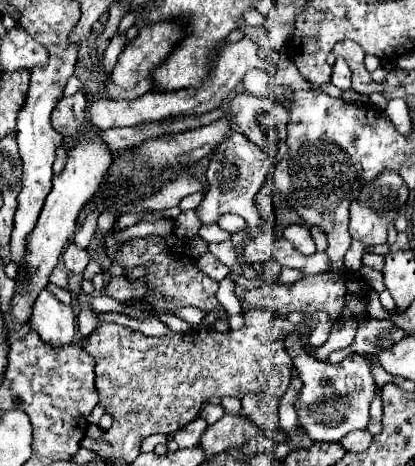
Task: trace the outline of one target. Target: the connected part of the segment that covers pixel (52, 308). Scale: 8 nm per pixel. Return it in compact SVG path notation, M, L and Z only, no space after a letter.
M44 289L34 301L34 315L30 317L30 327L36 329L42 341L54 349L70 345L78 331L74 307L60 303L50 291Z

